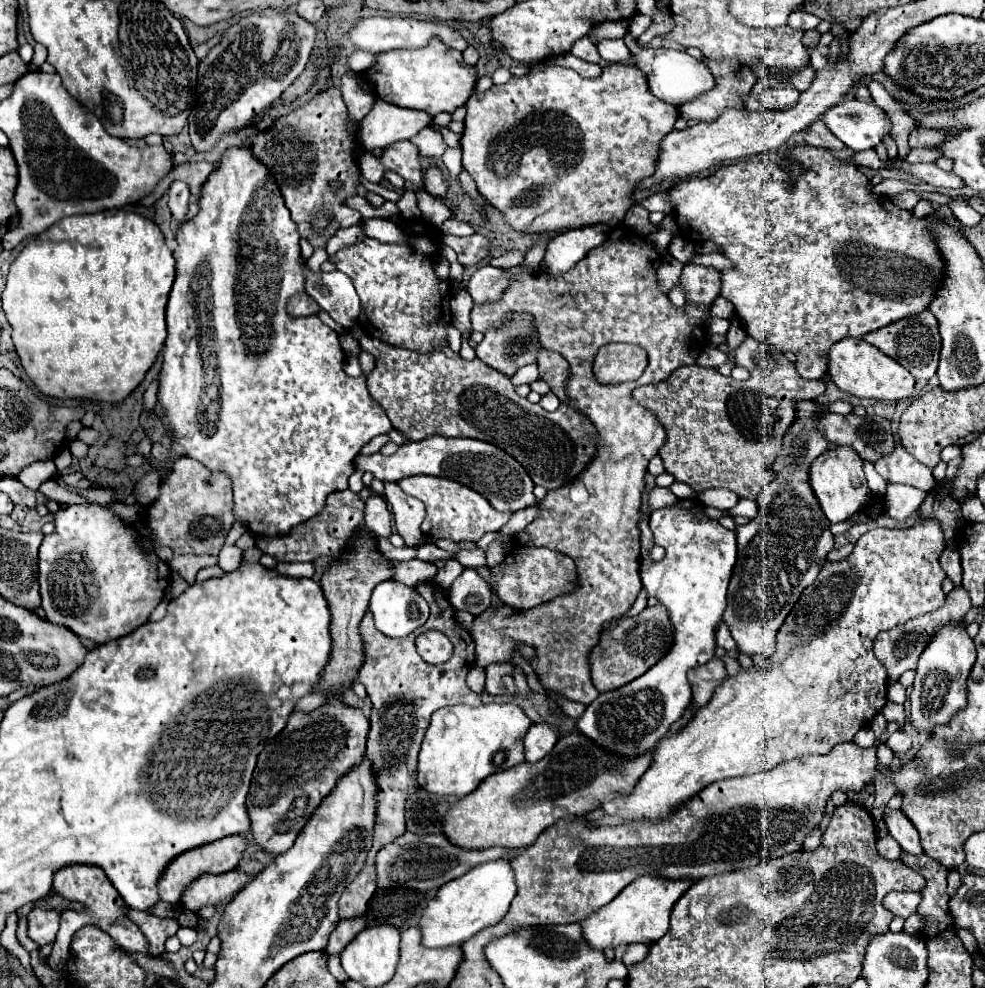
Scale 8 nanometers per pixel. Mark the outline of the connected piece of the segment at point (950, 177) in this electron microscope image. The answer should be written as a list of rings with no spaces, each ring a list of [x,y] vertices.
[[[897,161],[895,169],[907,173],[907,175],[913,175],[929,185],[935,185],[935,187],[949,187],[949,189],[961,189],[963,183],[961,179],[957,179],[957,175],[947,173],[947,171],[941,171],[935,163],[907,163],[907,161]]]

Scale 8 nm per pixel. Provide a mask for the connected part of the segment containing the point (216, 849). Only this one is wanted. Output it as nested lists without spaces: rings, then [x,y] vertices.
[[[229,835],[229,837],[223,837],[223,839],[217,839],[213,843],[205,843],[201,847],[195,847],[195,849],[189,849],[181,855],[177,855],[167,867],[165,871],[161,873],[159,881],[157,881],[157,893],[159,893],[159,899],[171,903],[171,905],[179,905],[181,903],[181,897],[185,893],[185,889],[195,881],[199,879],[203,873],[209,873],[209,875],[221,875],[225,871],[231,871],[237,867],[237,863],[243,859],[243,853],[247,849],[247,841],[241,837],[241,835]]]

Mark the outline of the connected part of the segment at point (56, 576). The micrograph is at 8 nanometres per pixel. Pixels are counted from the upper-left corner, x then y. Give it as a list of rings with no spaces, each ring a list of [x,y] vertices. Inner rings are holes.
[[[89,489],[83,493],[95,505],[67,505],[55,515],[55,533],[45,535],[39,547],[39,593],[41,607],[47,621],[71,629],[75,635],[91,639],[95,643],[107,643],[133,633],[137,627],[149,621],[151,611],[159,605],[169,585],[169,565],[161,559],[145,555],[135,543],[125,523],[105,509],[115,499],[109,489]]]

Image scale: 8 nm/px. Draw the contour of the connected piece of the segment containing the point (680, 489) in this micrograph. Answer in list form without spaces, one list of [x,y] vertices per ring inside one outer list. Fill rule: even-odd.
[[[674,482],[671,487],[671,491],[678,499],[690,499],[696,496],[695,492],[687,484]]]

